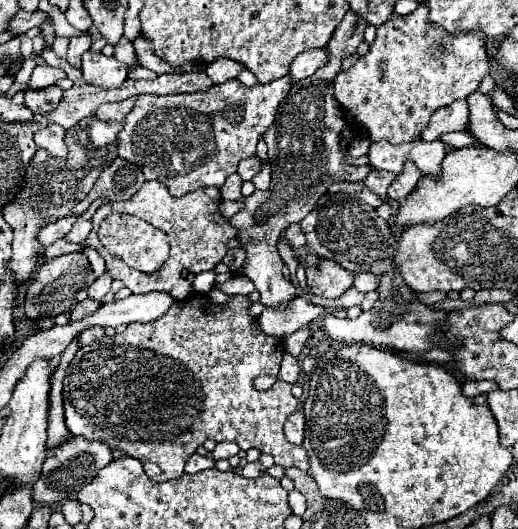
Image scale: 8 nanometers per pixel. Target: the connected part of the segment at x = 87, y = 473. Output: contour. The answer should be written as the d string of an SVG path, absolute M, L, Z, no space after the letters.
M70 437L68 443L64 443L64 447L56 447L56 451L52 451L52 455L46 455L40 479L34 483L34 491L32 491L34 501L48 505L50 501L56 503L56 501L68 499L72 493L76 493L84 485L88 485L90 479L94 479L94 475L104 465L108 465L108 461L112 461L112 451L108 447L104 447L104 443L92 443L88 439Z

